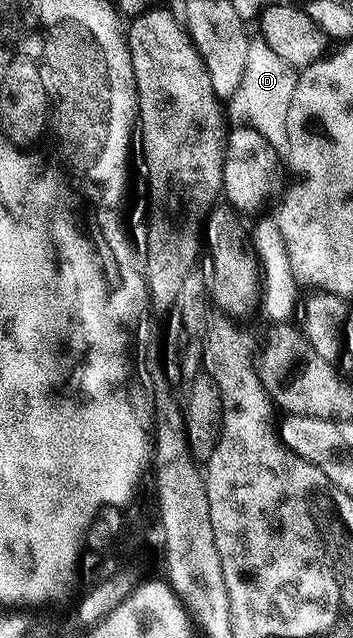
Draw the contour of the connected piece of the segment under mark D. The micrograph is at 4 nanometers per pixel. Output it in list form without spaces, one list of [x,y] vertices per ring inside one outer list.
[[[253,38],[247,47],[246,63],[238,89],[226,101],[226,117],[229,124],[254,129],[256,133],[260,133],[274,149],[277,160],[282,163],[287,162],[291,154],[291,144],[285,133],[283,110],[292,95],[296,77],[295,68],[273,53],[263,39]]]

